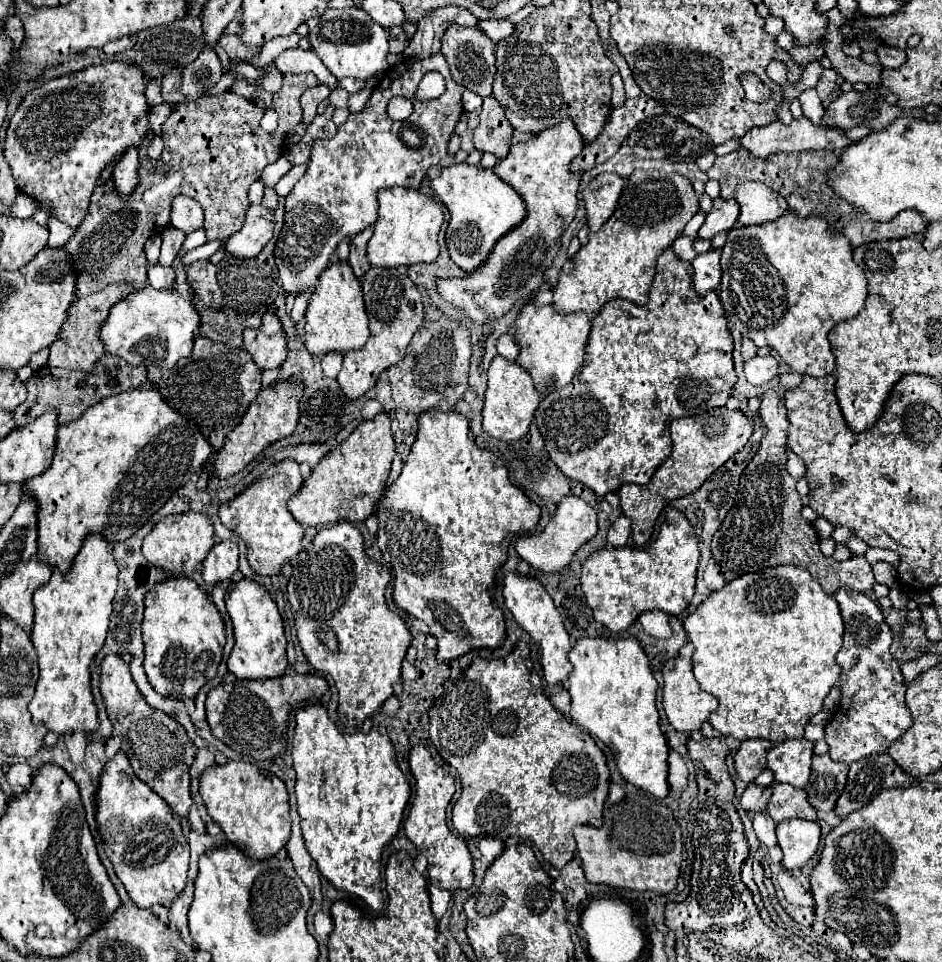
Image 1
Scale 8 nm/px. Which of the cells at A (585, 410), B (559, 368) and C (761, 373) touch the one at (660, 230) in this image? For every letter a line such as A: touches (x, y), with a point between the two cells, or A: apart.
A: touches (648, 291)
B: touches (569, 313)
C: apart

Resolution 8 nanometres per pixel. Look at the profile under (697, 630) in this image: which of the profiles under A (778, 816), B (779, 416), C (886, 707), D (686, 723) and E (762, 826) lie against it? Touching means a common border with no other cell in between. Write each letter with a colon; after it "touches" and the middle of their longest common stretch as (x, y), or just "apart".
A: apart
B: touches (784, 565)
C: touches (843, 638)
D: touches (704, 690)
E: apart

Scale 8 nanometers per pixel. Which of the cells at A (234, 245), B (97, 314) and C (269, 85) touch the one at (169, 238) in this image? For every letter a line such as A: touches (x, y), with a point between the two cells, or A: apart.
A: apart
B: apart
C: apart

